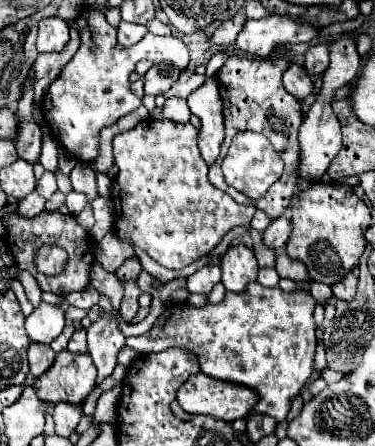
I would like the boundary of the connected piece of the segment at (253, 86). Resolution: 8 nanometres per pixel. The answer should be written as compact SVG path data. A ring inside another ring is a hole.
M277 47L275 51L271 51L271 55L267 59L251 59L245 55L231 55L231 59L217 71L217 85L219 85L219 93L223 99L223 115L225 115L225 141L221 145L221 155L215 161L215 165L209 167L209 181L211 185L225 191L236 202L240 204L253 203L259 211L263 211L269 219L281 217L295 191L297 191L297 181L299 181L299 141L297 141L297 131L303 123L303 113L301 113L301 105L299 101L289 95L281 83L283 71L285 67L291 65L291 49L289 47ZM287 57L287 61L285 61ZM239 131L261 131L271 145L275 147L277 153L281 153L281 159L285 163L285 171L281 175L281 179L277 180L269 191L259 201L250 201L241 192L236 191L225 182L221 171L221 159L225 157L231 139L239 133Z

